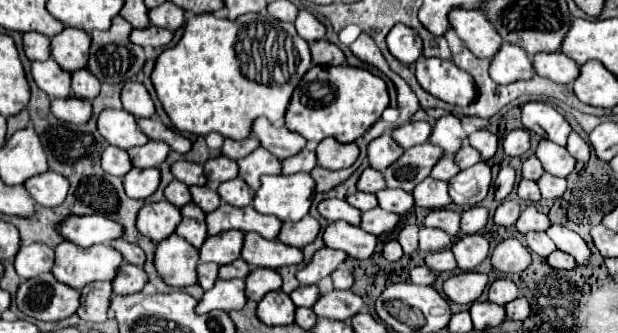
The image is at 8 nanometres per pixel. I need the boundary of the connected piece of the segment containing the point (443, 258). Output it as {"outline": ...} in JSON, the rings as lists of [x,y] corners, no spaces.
{"outline":[[[450,248],[426,254],[424,262],[434,272],[454,272],[456,270],[456,260],[454,260],[454,254]]]}

